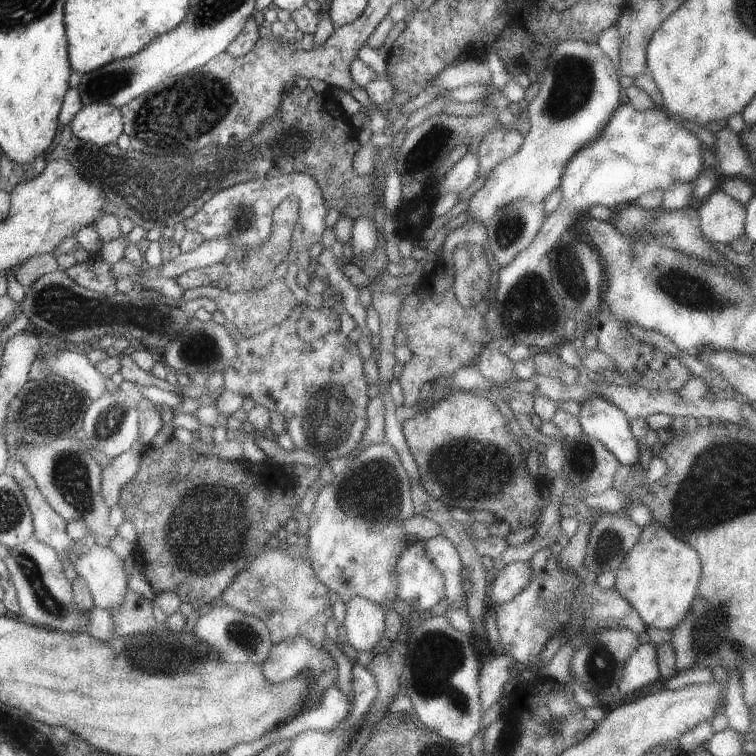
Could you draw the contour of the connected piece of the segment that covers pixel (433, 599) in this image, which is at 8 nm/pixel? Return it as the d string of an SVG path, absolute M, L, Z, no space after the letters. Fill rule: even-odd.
M409 536L409 542L397 564L398 599L412 604L418 611L430 610L447 594L445 574L434 564L430 553L426 552L422 539Z

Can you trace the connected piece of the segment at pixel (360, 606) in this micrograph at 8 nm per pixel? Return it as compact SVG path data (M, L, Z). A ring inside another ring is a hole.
M356 596L350 599L346 606L339 612L338 621L346 626L348 643L358 652L368 652L385 636L387 609L382 605L374 604L363 596Z

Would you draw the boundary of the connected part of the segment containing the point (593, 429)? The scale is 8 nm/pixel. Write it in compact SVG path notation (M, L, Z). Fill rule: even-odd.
M598 396L580 404L579 423L588 438L599 440L619 460L620 466L640 462L640 446L630 430L629 416L622 409Z

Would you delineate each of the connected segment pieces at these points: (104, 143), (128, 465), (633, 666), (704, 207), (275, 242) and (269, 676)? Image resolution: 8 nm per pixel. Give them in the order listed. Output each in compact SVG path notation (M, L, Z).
M106 103L83 105L70 122L76 138L99 147L108 147L122 134L121 109Z
M138 437L130 450L114 457L114 460L102 470L101 495L106 500L116 502L121 495L122 486L126 486L136 472L141 470L142 452L145 444Z
M652 642L644 643L634 650L626 663L618 688L622 694L632 694L658 682L660 676L657 647Z
M718 188L696 204L701 232L710 243L730 245L745 234L746 207Z
M287 200L280 207L277 207L276 214L274 215L274 234L270 236L270 244L266 244L262 249L254 248L254 250L250 250L250 252L244 255L243 260L236 260L234 255L230 255L222 262L213 263L204 268L187 270L178 276L178 278L175 278L178 286L182 290L207 286L229 290L233 293L264 288L273 280L273 272L276 270L276 267L289 256L292 230L294 230L294 225L296 224L296 220L298 220L299 214L300 206L298 200Z
M306 638L273 645L270 656L261 664L266 680L280 684L298 674L298 670L312 670L315 674L336 670L337 664L323 648L312 646Z

